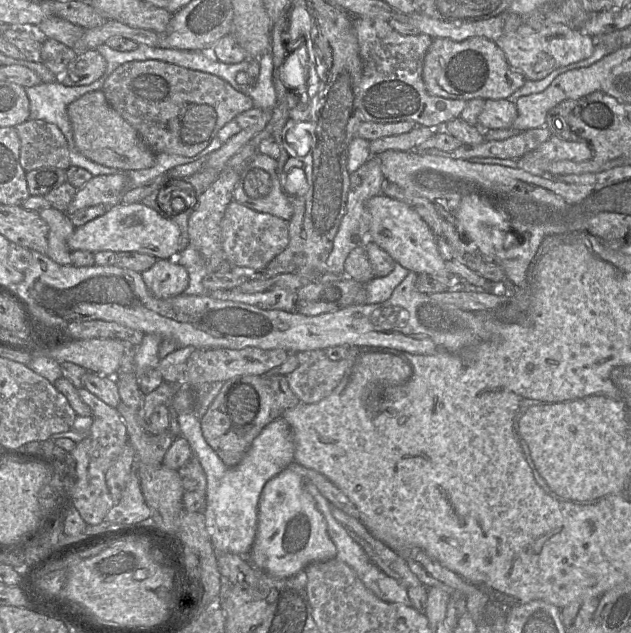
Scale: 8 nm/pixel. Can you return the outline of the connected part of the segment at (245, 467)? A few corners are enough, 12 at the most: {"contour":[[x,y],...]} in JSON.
{"contour":[[194,412],[181,436],[207,478],[205,520],[216,553],[247,557],[261,492],[294,462],[280,417],[229,467]]}

